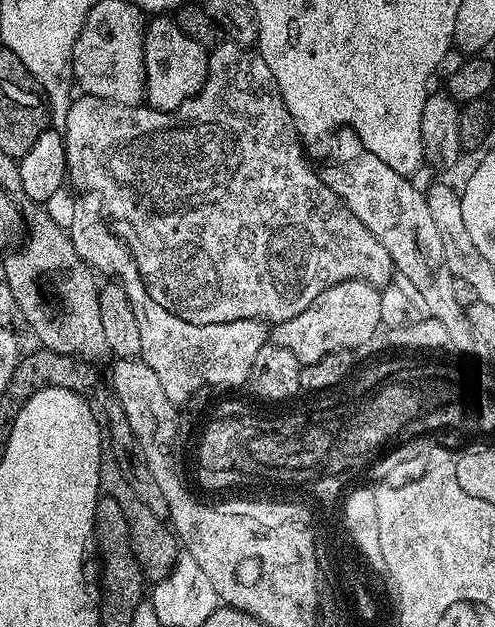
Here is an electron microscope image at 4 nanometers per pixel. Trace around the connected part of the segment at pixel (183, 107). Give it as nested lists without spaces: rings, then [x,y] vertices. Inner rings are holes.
[[[223,42],[209,53],[208,75],[202,89],[188,102],[184,102],[176,110],[161,112],[149,106],[117,104],[108,98],[96,98],[78,94],[71,99],[68,118],[64,125],[66,141],[66,171],[71,181],[82,187],[87,193],[98,197],[112,221],[112,227],[132,250],[132,258],[136,258],[136,266],[140,266],[140,274],[148,294],[164,306],[172,314],[184,318],[184,322],[193,324],[219,324],[220,322],[236,322],[237,320],[261,320],[271,325],[284,322],[288,318],[296,318],[300,310],[312,303],[312,298],[325,288],[336,286],[345,280],[367,280],[375,286],[386,286],[395,279],[396,269],[388,250],[380,246],[380,242],[352,214],[352,210],[322,180],[319,169],[313,168],[302,153],[303,141],[298,134],[292,114],[288,114],[288,106],[284,106],[284,98],[276,86],[276,78],[272,70],[268,70],[268,62],[253,47]]]

